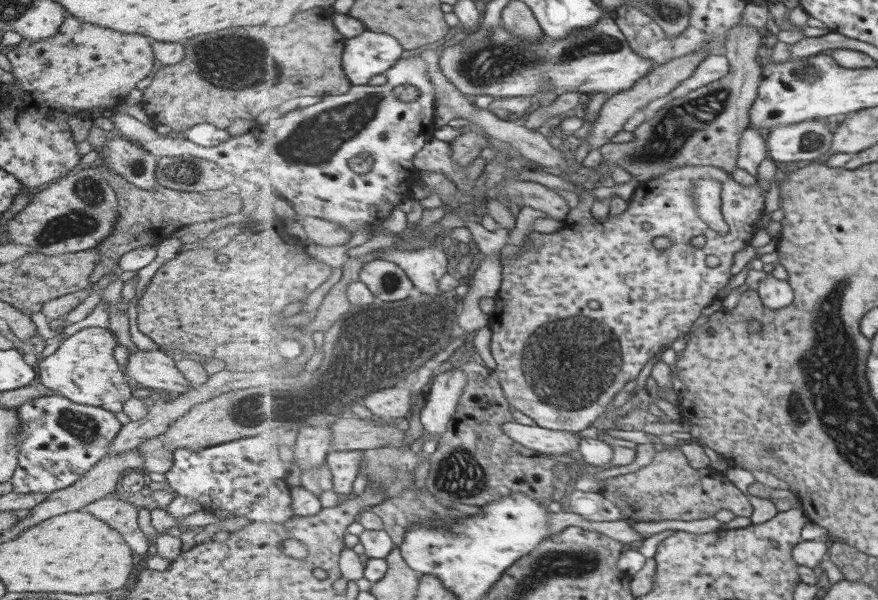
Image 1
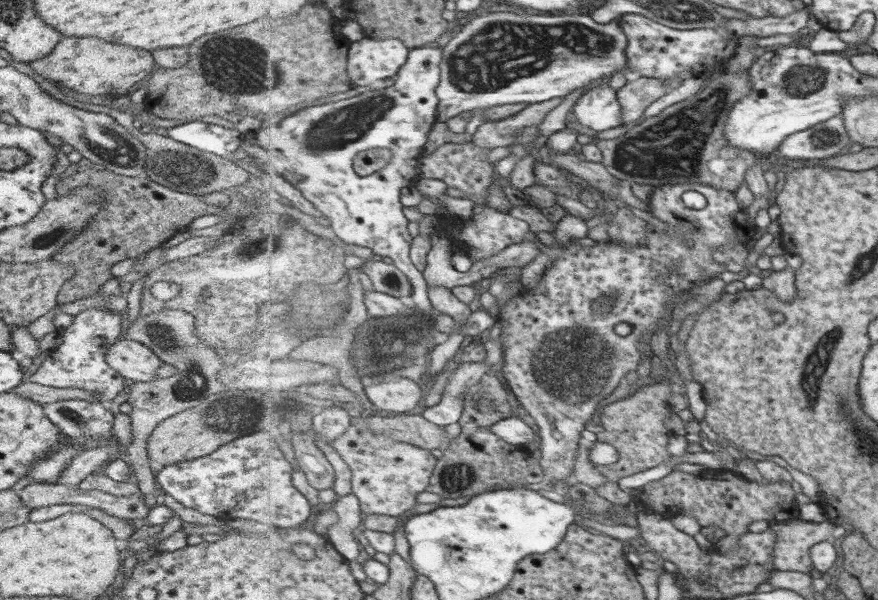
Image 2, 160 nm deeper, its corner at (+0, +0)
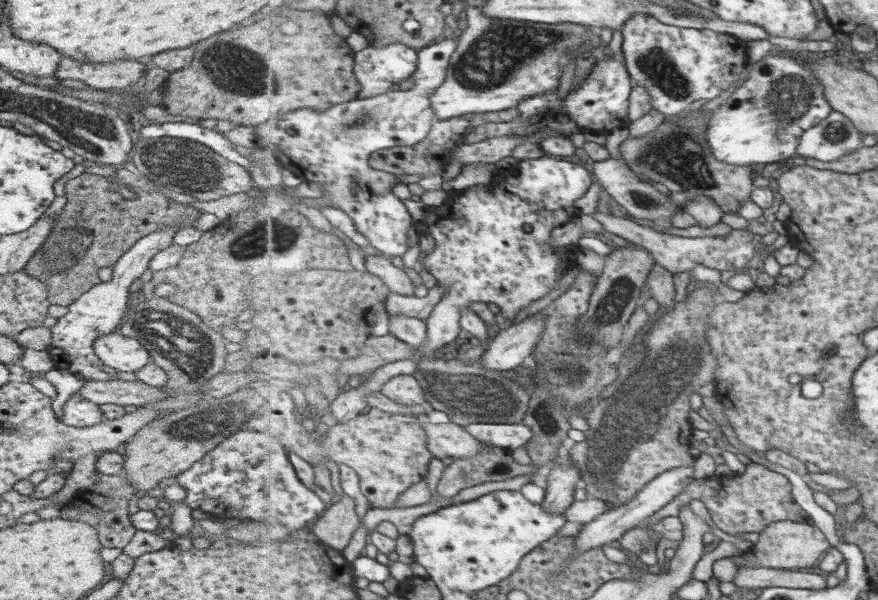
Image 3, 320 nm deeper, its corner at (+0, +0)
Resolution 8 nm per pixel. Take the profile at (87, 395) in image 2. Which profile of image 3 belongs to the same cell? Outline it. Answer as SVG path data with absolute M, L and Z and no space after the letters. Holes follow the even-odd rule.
M124 380L110 382L88 382L74 395L80 395L97 405L119 404L120 406L142 407L147 402L155 402L165 394L154 386L142 382L126 382Z

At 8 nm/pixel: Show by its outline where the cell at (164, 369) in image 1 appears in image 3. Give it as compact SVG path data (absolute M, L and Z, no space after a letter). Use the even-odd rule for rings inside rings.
M118 330L98 337L93 344L96 356L120 372L136 372L152 362L149 345L140 339L124 336Z

